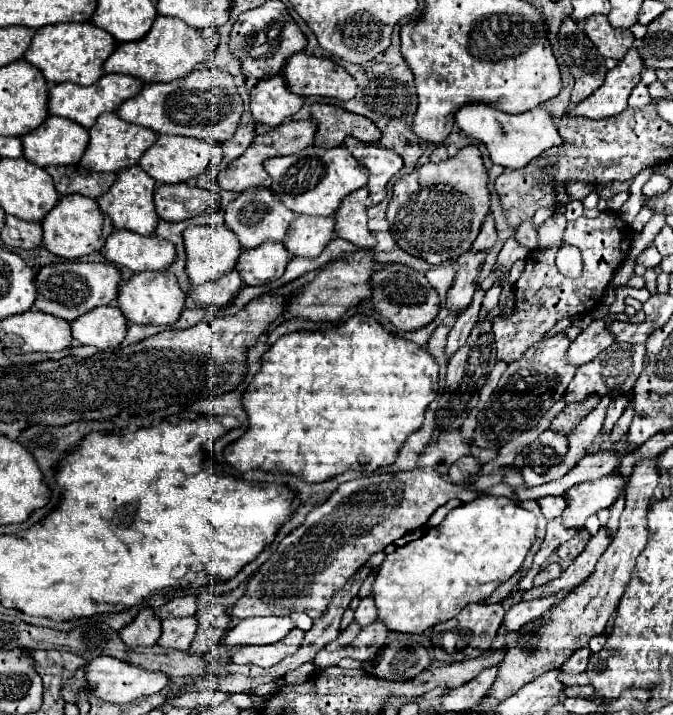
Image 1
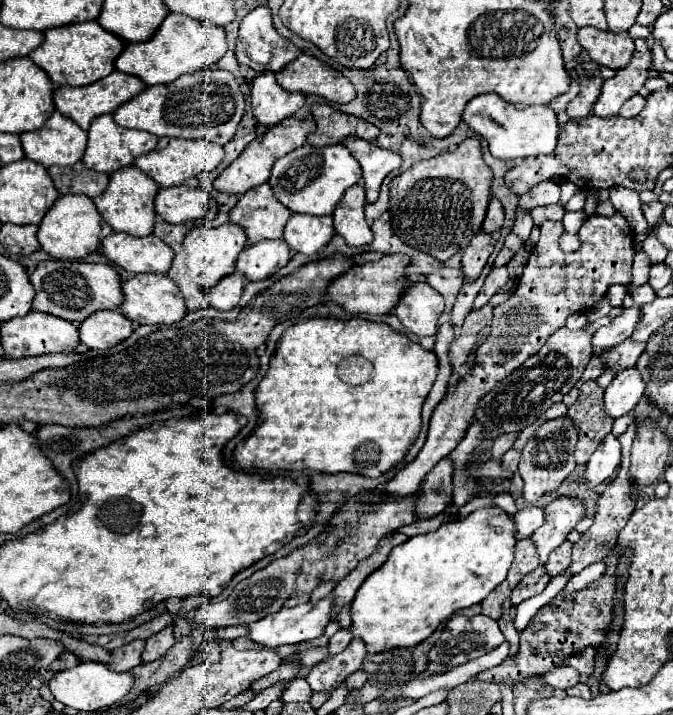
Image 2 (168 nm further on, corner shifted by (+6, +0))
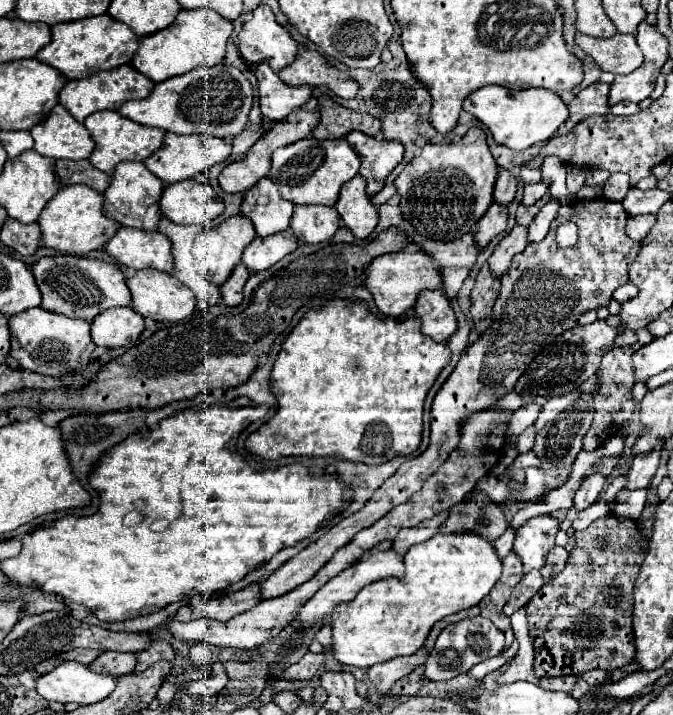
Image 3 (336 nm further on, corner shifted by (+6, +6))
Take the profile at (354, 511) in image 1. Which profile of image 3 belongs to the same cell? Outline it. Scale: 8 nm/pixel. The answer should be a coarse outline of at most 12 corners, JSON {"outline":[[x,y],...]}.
{"outline":[[259,582],[237,592],[181,606],[179,622],[227,622],[263,602]]}

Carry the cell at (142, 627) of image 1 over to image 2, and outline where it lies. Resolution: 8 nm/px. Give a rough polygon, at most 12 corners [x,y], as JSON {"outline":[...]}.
{"outline":[[135,640],[111,654],[107,668],[129,672],[141,664],[145,642]]}

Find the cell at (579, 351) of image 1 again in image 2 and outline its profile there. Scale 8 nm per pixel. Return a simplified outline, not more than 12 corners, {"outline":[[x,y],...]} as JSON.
{"outline":[[639,306],[619,316],[595,332],[595,348],[613,348],[633,334],[641,318]]}

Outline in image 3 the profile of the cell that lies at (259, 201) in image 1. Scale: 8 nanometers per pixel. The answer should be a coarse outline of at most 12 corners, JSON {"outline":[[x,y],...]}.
{"outline":[[273,180],[245,192],[241,214],[257,236],[289,228],[293,204]]}

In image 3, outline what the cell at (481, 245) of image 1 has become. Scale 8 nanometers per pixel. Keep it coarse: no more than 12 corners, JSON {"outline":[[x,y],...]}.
{"outline":[[499,170],[495,204],[509,206],[515,198],[517,180]]}

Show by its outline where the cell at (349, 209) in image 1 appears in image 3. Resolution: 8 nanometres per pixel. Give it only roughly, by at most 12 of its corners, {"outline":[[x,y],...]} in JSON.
{"outline":[[359,174],[343,184],[335,210],[359,240],[375,230],[377,210]]}

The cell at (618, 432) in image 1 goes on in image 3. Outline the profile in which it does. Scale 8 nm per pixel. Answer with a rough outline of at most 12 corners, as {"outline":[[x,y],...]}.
{"outline":[[599,472],[587,476],[575,494],[575,508],[591,506],[607,480]]}

